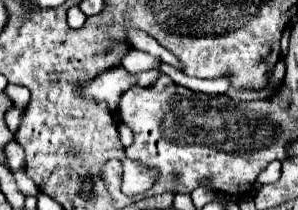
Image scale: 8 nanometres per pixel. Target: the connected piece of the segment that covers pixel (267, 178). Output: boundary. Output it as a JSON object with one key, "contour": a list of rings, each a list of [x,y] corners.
{"contour":[[[274,160],[260,176],[258,176],[258,182],[260,184],[272,184],[272,182],[276,182],[281,175],[281,161]]]}

